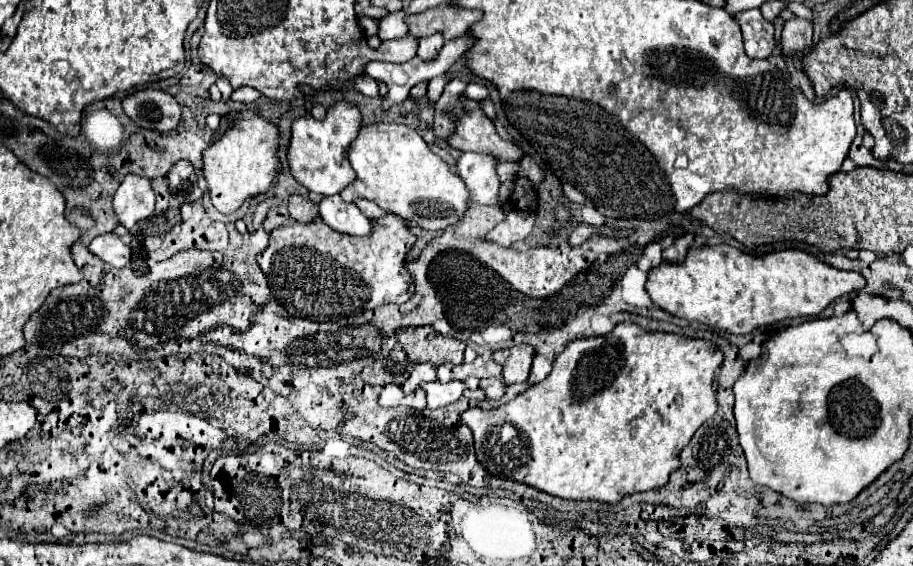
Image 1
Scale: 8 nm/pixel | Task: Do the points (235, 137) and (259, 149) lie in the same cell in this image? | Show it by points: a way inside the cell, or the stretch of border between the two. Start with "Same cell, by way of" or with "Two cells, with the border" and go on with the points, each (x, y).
Same cell, by way of (247, 143)

